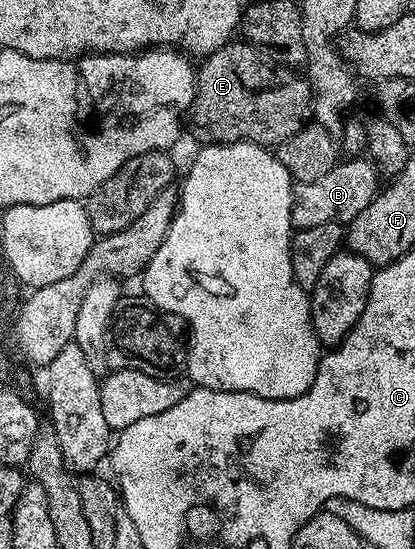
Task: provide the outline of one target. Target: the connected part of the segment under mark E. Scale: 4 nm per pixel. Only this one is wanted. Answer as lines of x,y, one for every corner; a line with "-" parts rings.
231,40
222,46
215,54
205,55
201,59
200,65
196,70
196,81
194,83
194,99
190,105
188,111
188,130
194,133
194,138
198,141
198,144
213,144
216,146
223,146
224,144
232,144
233,142
251,142
257,146
264,146
267,148
277,148
282,145
283,142
287,142
292,136
296,136
296,132
300,132
302,127
307,125
308,119
311,117
310,111
310,86
305,77
299,76
297,78
295,71
290,68
277,68
273,70
264,59
263,56
255,47
247,44
242,40

